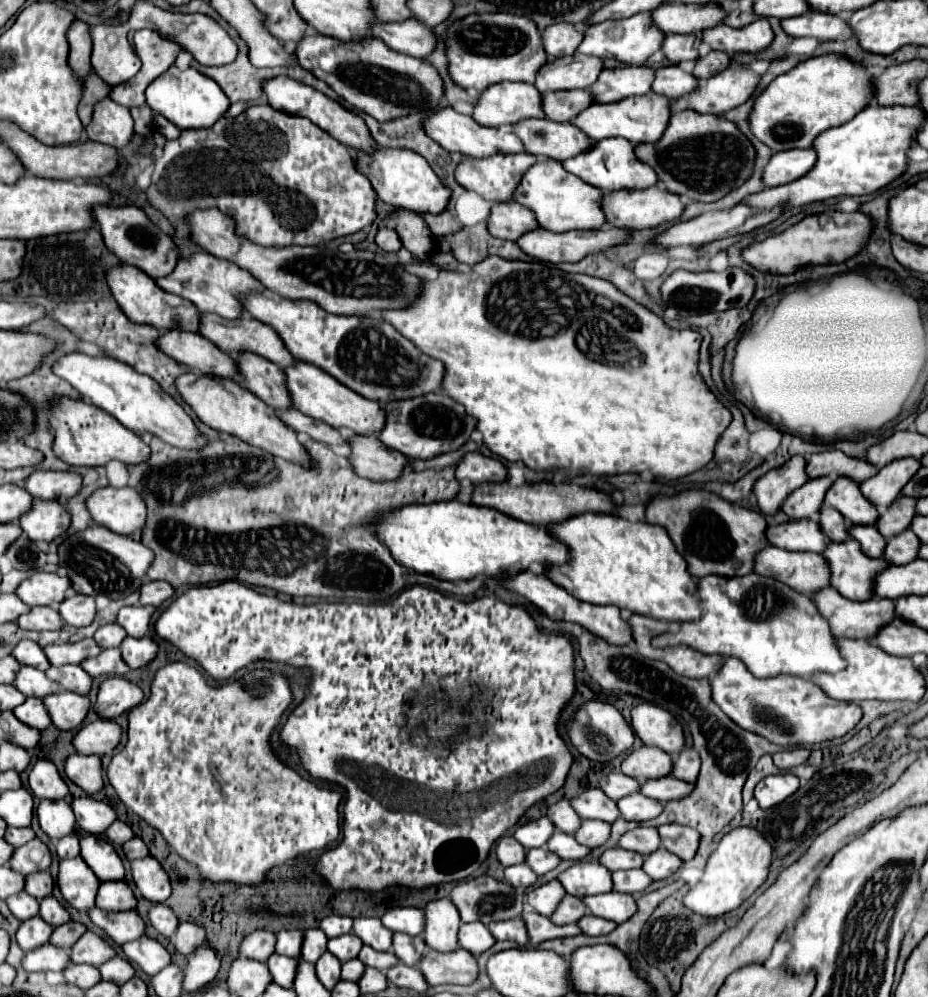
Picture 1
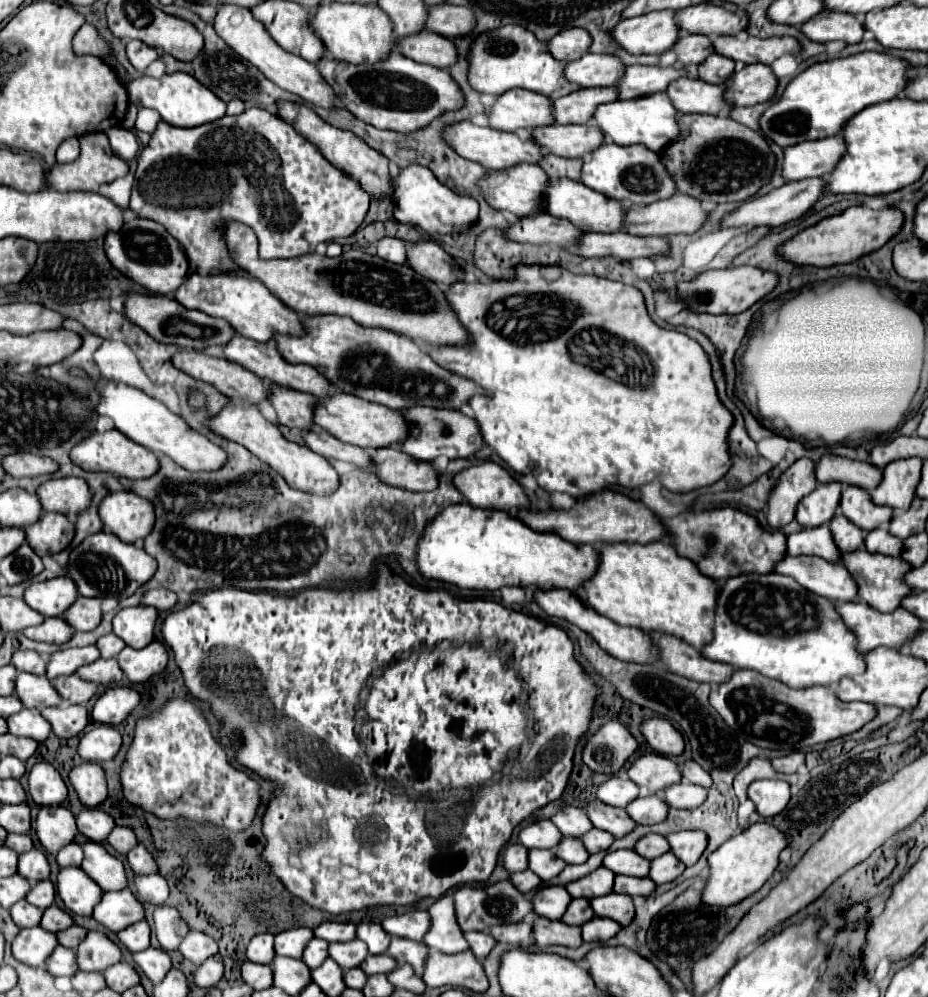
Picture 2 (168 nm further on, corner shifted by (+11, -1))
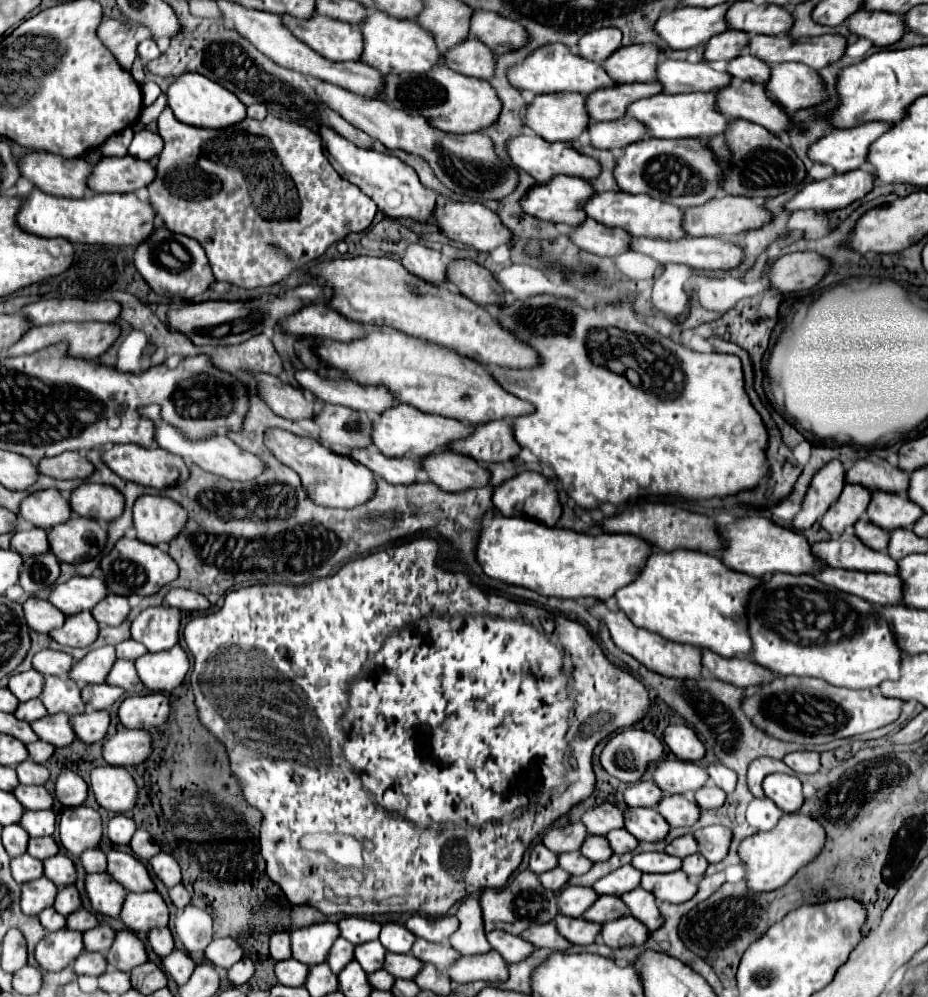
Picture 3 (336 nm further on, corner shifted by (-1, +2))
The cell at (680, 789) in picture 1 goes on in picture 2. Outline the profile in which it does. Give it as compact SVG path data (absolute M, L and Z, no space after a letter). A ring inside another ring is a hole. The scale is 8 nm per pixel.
M674 784L670 788L666 788L664 796L666 796L666 802L672 806L672 808L678 808L678 810L692 810L692 808L698 808L704 800L706 800L706 788L702 786L696 786L696 784Z

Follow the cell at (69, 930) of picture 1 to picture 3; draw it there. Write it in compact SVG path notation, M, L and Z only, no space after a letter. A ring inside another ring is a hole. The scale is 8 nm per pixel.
M98 925L84 933L84 949L106 953L106 949L110 949L112 939L114 939L114 931L108 925Z

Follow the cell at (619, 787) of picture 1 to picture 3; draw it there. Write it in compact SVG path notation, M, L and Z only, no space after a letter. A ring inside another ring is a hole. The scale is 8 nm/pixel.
M640 779L638 783L628 785L624 791L624 801L628 807L656 807L660 797L662 791L654 785L654 781L648 779Z

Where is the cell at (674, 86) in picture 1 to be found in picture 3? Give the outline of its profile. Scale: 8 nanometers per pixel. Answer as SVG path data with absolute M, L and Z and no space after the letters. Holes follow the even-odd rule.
M732 81L730 85L712 93L718 97L716 109L726 117L742 117L770 129L772 133L786 131L790 123L790 119L786 119L786 111L764 95L762 85L750 81Z

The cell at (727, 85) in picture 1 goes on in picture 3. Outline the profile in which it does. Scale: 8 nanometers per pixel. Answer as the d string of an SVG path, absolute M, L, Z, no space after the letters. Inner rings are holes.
M778 63L770 67L770 79L766 81L766 95L782 105L788 113L822 103L822 79L814 69L802 63Z

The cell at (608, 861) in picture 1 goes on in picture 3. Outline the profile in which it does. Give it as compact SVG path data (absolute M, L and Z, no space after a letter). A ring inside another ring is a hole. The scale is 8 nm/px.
M652 851L652 853L634 855L630 865L642 873L672 873L672 871L680 869L682 861L680 861L680 857L672 857L666 853Z

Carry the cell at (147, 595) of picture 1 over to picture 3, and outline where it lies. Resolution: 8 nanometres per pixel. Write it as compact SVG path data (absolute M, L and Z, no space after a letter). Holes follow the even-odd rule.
M170 589L164 597L164 603L180 611L200 611L210 607L210 601L206 597L190 589Z

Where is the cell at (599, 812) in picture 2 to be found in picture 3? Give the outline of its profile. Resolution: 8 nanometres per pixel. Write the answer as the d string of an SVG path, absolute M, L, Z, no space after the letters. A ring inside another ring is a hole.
M628 807L624 811L624 827L638 841L660 841L670 831L670 825L652 807Z

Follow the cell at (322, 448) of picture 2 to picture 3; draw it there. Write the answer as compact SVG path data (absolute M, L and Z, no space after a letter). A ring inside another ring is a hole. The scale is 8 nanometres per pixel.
M364 447L364 449L350 449L350 459L366 465L374 475L394 483L394 485L408 485L416 481L416 473L420 471L418 459L406 457L386 457L378 453L378 449Z

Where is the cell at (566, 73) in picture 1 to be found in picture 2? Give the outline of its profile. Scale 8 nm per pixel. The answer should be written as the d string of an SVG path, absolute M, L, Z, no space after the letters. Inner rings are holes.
M584 54L580 60L566 64L566 78L582 88L614 86L614 80L622 76L624 62L614 54Z

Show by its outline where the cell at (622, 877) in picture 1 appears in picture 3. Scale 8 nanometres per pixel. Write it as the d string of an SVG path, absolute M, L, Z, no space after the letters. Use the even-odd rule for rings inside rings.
M682 871L666 873L666 875L642 875L640 883L646 891L650 891L658 901L682 903L694 895L696 883L692 883Z

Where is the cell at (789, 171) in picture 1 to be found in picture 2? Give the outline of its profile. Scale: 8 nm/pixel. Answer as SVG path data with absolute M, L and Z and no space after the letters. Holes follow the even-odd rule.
M828 136L822 140L812 140L806 144L796 144L784 150L784 178L804 180L812 176L824 176L834 170L834 164L842 160L842 152L846 152L846 144L842 144L840 136Z

